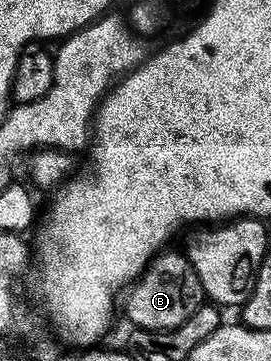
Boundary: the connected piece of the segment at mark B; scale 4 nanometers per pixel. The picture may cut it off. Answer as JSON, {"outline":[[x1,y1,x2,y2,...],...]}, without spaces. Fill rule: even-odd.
{"outline":[[167,248,156,254,147,265,147,269,131,283,126,291,127,303,124,306,122,303,121,310,122,313,123,310,127,313,132,327,141,330,172,330,185,324,185,320,189,320,189,316,193,316,197,308,205,305,201,280,193,264,186,253,179,251,178,254,171,249]]}

